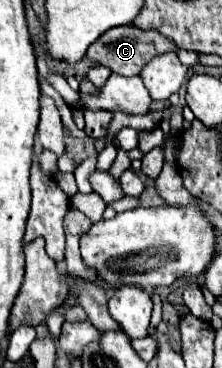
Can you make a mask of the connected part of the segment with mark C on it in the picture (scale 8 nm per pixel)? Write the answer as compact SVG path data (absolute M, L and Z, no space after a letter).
M123 26L123 28L113 28L111 32L107 32L107 36L99 36L99 40L95 40L95 44L91 44L91 48L87 50L87 58L111 68L115 74L137 76L151 58L165 52L175 52L175 50L177 46L159 32L139 30L135 26Z

